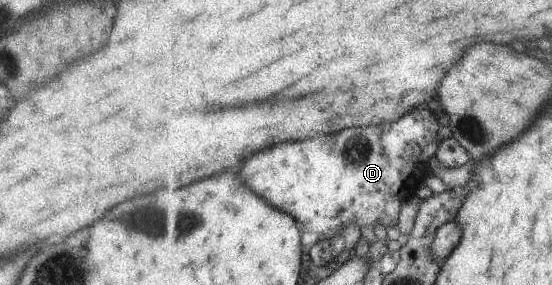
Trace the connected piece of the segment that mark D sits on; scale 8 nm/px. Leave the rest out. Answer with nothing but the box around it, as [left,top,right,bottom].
[237,105,443,240]

